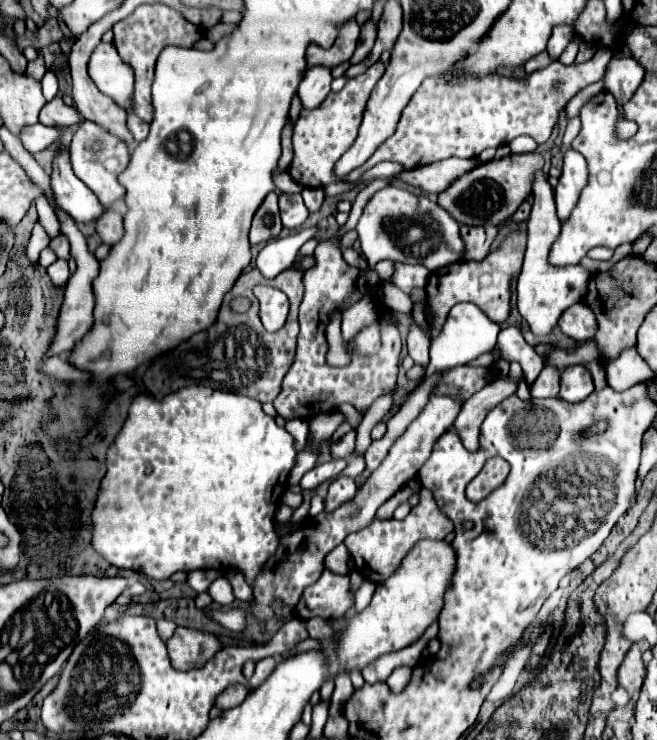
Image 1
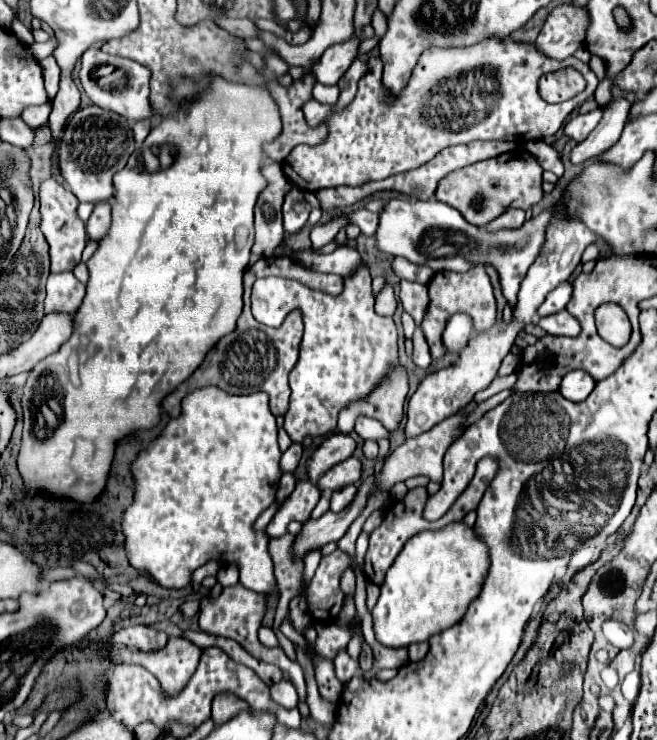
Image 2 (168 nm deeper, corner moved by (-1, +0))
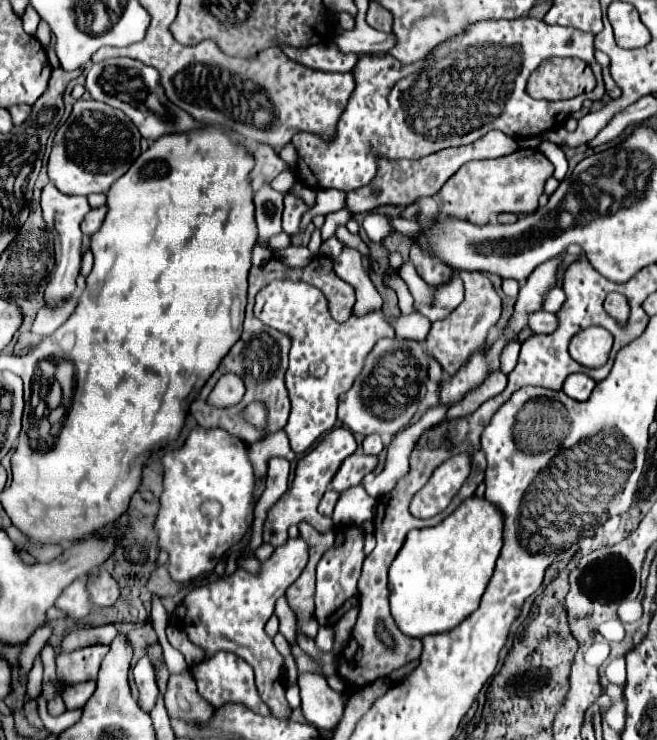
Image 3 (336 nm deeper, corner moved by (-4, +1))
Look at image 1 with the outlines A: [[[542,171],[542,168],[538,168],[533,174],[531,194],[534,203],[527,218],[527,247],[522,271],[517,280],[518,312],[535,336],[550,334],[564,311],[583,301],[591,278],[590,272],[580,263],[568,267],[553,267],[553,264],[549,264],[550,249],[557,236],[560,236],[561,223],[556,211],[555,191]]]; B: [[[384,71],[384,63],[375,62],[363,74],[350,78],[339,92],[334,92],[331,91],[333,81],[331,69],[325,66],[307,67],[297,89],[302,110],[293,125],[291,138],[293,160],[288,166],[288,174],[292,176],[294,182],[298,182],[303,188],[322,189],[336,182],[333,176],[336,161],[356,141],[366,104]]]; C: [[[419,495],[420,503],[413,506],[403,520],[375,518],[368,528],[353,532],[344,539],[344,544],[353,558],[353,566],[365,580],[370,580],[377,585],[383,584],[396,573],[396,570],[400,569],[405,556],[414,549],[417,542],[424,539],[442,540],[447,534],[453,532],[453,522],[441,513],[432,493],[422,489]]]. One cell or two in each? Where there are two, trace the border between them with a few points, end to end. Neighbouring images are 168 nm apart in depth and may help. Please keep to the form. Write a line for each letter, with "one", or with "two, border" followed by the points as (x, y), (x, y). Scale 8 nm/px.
A: one
B: two, border (330, 90), (316, 107), (302, 109)
C: one

